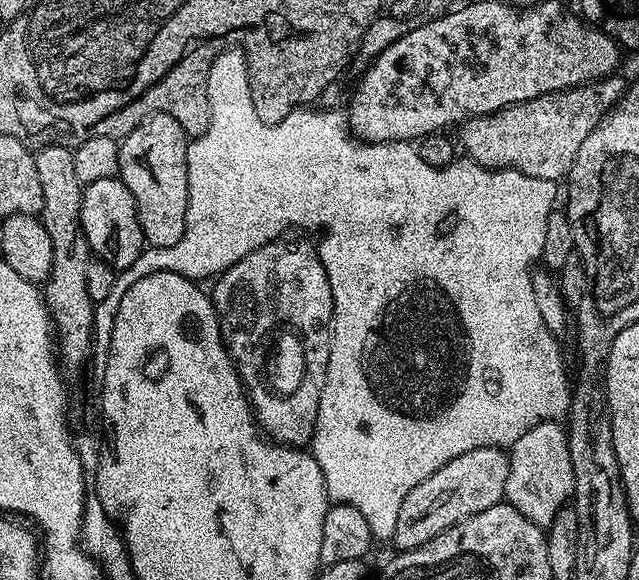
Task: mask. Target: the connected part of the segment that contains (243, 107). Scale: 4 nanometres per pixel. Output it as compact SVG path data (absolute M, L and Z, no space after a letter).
M238 48L223 51L211 64L207 76L207 92L211 106L210 126L186 148L188 212L184 236L180 236L180 240L176 240L176 244L168 248L151 246L143 249L134 263L117 271L112 292L108 292L104 300L95 302L94 314L102 314L102 318L106 318L106 314L110 314L114 306L120 308L118 298L124 300L122 290L128 292L126 286L132 288L132 284L136 284L136 280L144 276L152 276L156 272L172 272L191 280L214 280L228 268L232 268L232 264L244 260L244 256L248 256L256 248L281 239L285 235L282 233L293 226L298 232L315 230L319 238L316 249L332 290L334 318L330 322L330 355L324 388L320 392L320 408L316 412L312 453L320 464L320 472L324 472L327 498L331 503L343 502L356 508L356 512L361 512L375 540L393 539L396 516L400 516L400 504L404 504L404 496L408 496L408 492L412 492L416 484L428 480L432 472L444 468L448 460L456 460L456 456L464 456L464 452L472 452L476 448L511 448L524 432L528 432L536 424L542 421L561 423L569 415L572 382L571 379L566 379L566 362L562 359L561 348L554 343L557 342L555 335L545 327L539 306L535 303L535 293L532 292L532 267L542 257L545 226L548 224L550 211L556 206L555 183L528 176L519 170L496 170L481 166L466 156L448 163L443 170L432 168L424 164L424 160L420 160L414 142L364 142L355 138L350 133L347 115L338 110L294 109L286 119L275 126L269 126L257 118L252 106L246 55Z

